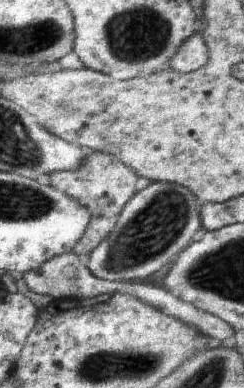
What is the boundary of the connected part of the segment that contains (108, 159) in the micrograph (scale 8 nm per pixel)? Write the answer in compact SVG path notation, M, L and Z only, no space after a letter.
M87 150L84 164L79 169L70 171L56 171L44 178L46 183L68 197L75 198L79 205L86 207L91 213L90 224L83 238L73 249L73 253L84 258L99 247L100 241L104 241L119 223L123 209L130 203L136 193L136 183L139 174L127 162L120 161L110 153L104 151Z

